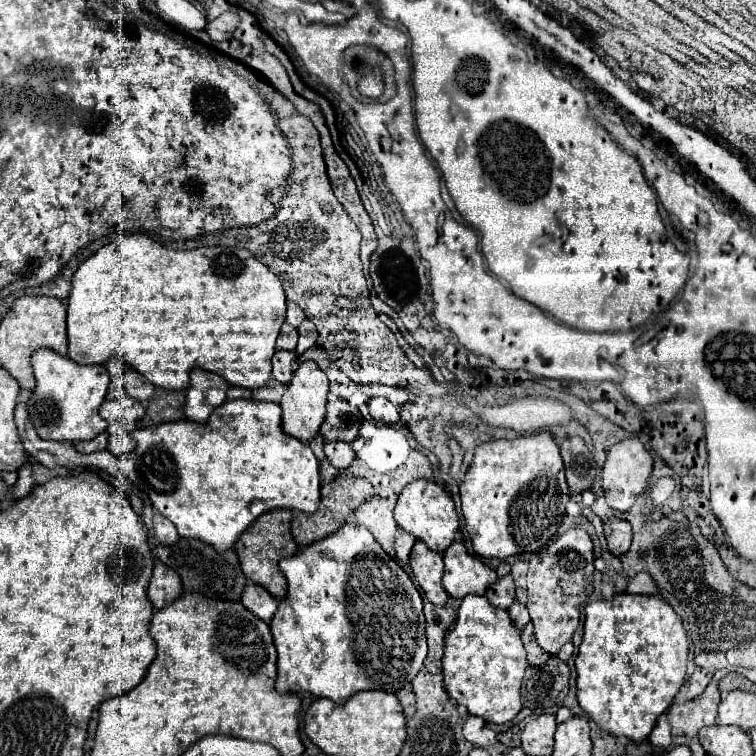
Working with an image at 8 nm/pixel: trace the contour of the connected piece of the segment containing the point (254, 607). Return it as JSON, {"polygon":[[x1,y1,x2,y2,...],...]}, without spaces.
{"polygon":[[249,582,245,586,245,592,241,596,241,604,247,610,251,610,257,618,261,618,265,622,271,622,277,606,279,606,277,598,273,598,265,588,261,588,261,586,253,584,253,582]]}

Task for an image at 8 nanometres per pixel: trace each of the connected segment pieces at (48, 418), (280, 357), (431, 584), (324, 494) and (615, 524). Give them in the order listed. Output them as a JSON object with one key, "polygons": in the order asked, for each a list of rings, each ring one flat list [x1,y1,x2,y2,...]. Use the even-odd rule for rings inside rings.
{"polygons":[[[47,348,37,350,31,362,35,370,37,388,33,390,27,404,35,430,43,440,73,444,81,440,93,440,95,436,105,432,107,424,99,416,99,406,105,402,109,386,109,374,105,372,105,366,79,366,67,356,47,352]],[[275,352,273,356,273,378,281,384,289,384,293,376,293,366,295,366,295,352]],[[415,542,413,552,411,552,411,570,415,580,419,582,421,590,425,592,427,600,433,602,435,606,445,606,445,602,449,600,443,584,441,584,441,576,443,576,443,558,439,552,429,550,423,542]],[[337,476,335,480,321,484,321,504,319,510,313,514,301,514,301,512,293,512,293,522,291,522,291,534,293,540,299,546,309,546,333,532,337,532,349,514,353,514,363,502,367,502,373,496,373,486,363,480,363,478,349,478,349,476]],[[609,518,605,524,605,538,607,538,607,548,611,554,621,556,629,550,631,546,631,524,619,518]]]}

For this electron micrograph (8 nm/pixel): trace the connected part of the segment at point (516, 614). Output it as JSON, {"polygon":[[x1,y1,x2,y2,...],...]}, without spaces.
{"polygon":[[517,600,511,604,511,608,509,608,507,612,509,612,509,616,511,616,513,624,515,624,519,630,523,630,523,628,525,628,525,624,529,622,529,612,527,612,525,604,521,604,521,602,517,602]]}

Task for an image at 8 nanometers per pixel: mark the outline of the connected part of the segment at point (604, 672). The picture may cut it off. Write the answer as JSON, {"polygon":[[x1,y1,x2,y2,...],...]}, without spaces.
{"polygon":[[617,594,611,600,593,600,585,606,585,634,583,634,583,642,579,646,579,654,575,658,575,670,577,670,577,700,579,706,595,720,595,723,605,732,613,734,613,736,625,736,633,742,641,742,649,736,649,732,653,730,653,726,657,724,657,718,669,710,675,694,681,690,683,682,685,682,685,672,687,672,687,636,681,624,681,618,675,614,675,610,661,600,661,596,637,596,637,594]]}

